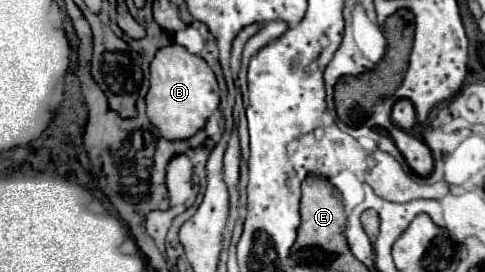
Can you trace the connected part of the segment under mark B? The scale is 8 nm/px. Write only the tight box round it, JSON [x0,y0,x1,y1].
[146,43,220,139]

